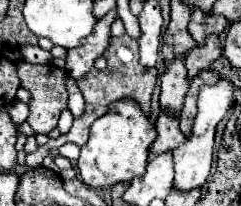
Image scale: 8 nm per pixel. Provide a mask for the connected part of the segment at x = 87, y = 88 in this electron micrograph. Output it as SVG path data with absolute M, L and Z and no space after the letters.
M129 35L123 37L111 37L107 51L103 53L103 57L107 59L107 69L105 71L97 71L95 67L77 81L83 97L85 97L85 111L81 117L73 119L73 127L67 135L60 135L55 139L50 139L45 145L39 146L38 149L26 155L26 165L35 169L42 166L43 159L50 154L53 149L59 149L65 143L75 143L79 147L83 147L87 143L87 135L89 135L89 127L91 123L101 117L107 109L109 103L123 99L123 97L131 97L135 99L145 113L149 113L149 101L151 101L151 93L157 81L157 69L155 67L143 67L139 63L139 43L135 39L131 39Z

